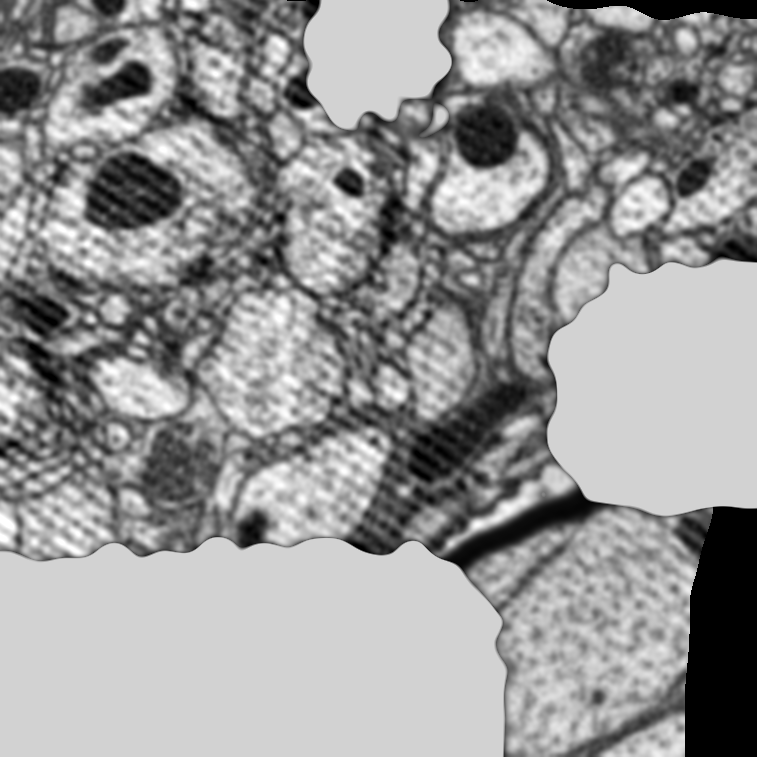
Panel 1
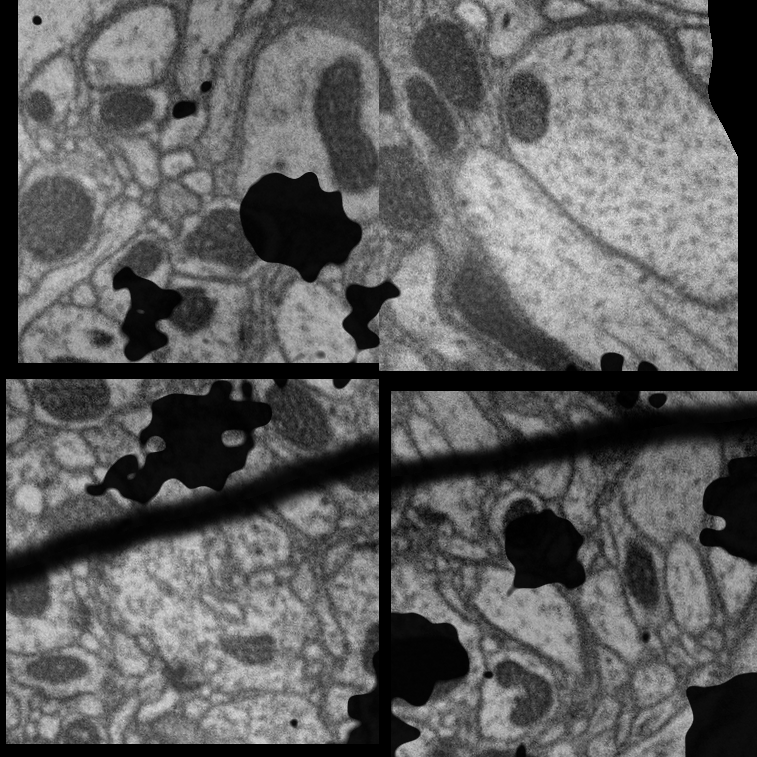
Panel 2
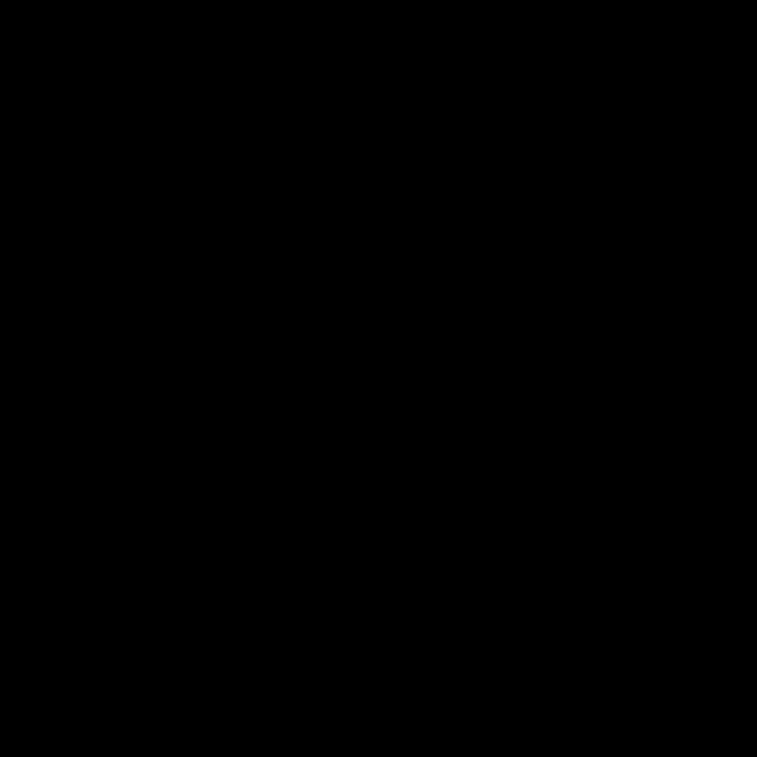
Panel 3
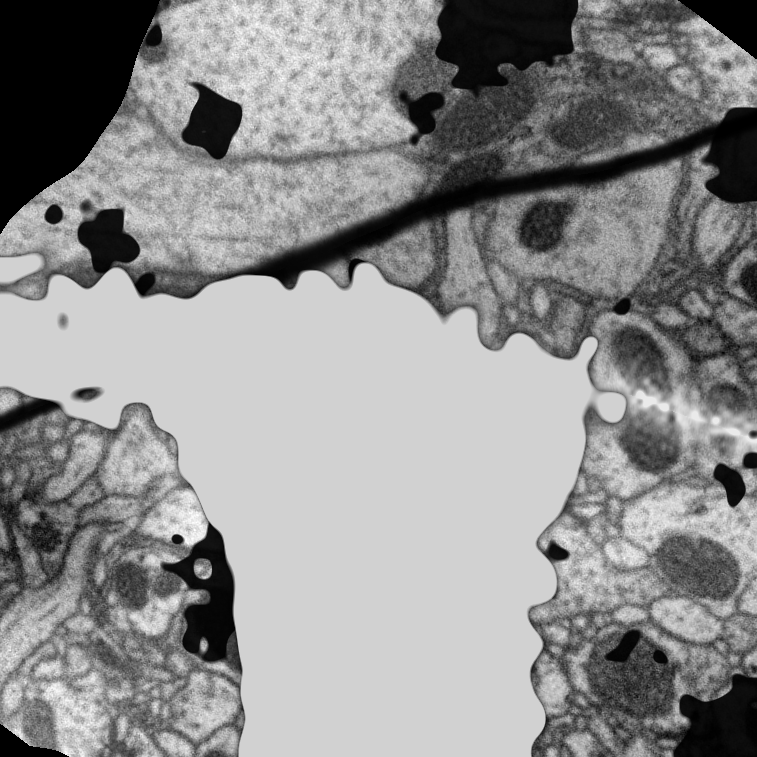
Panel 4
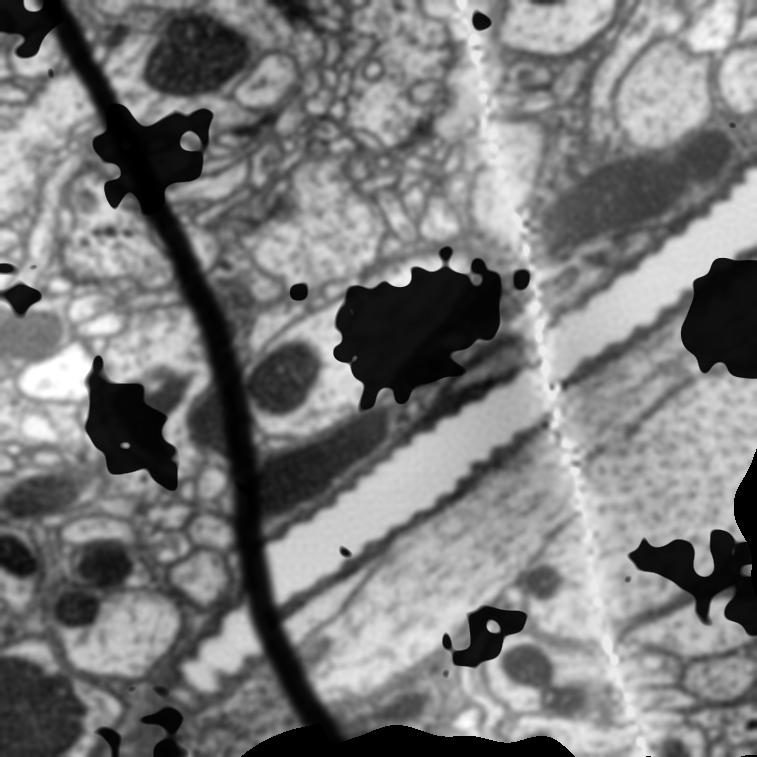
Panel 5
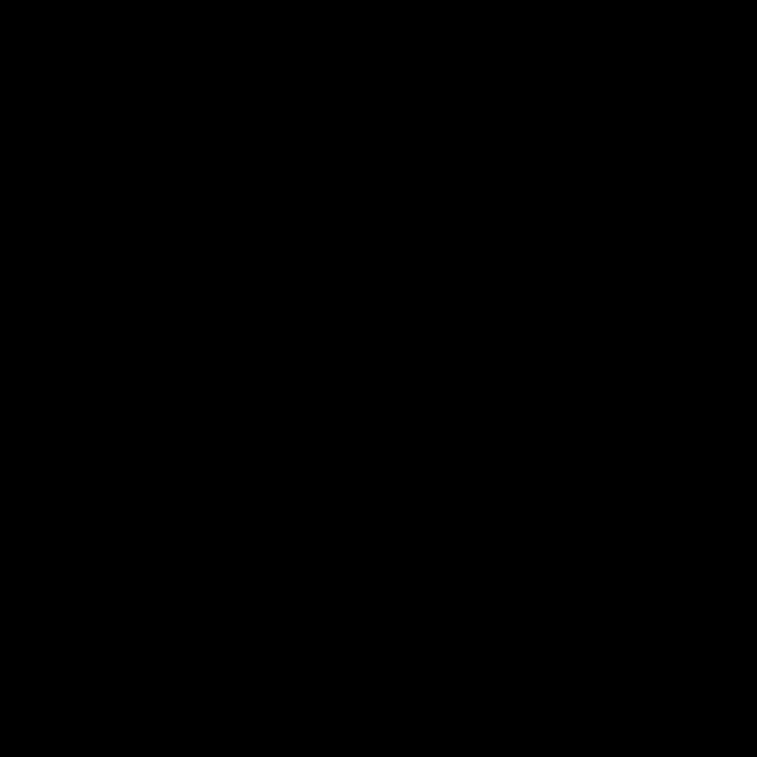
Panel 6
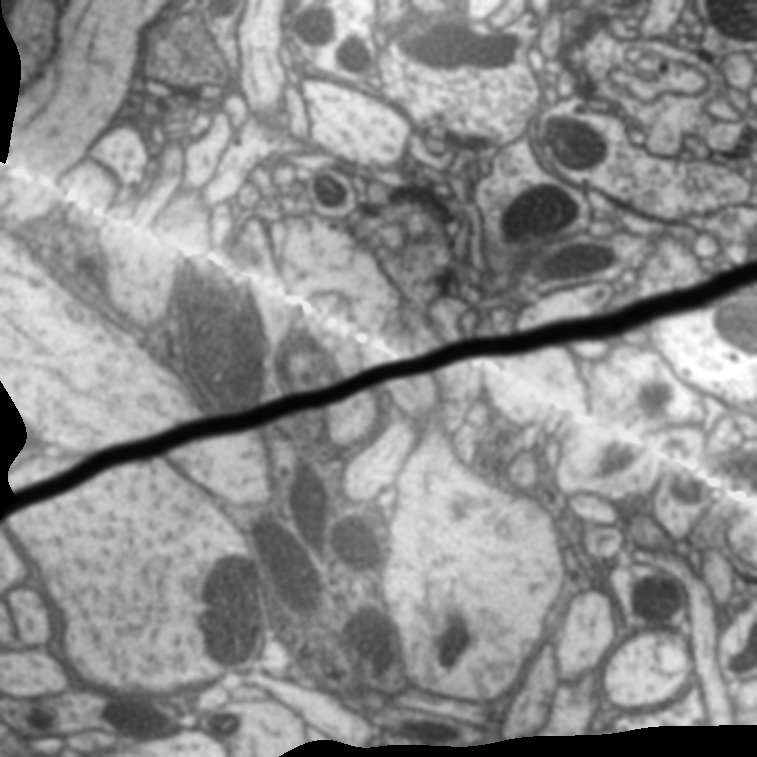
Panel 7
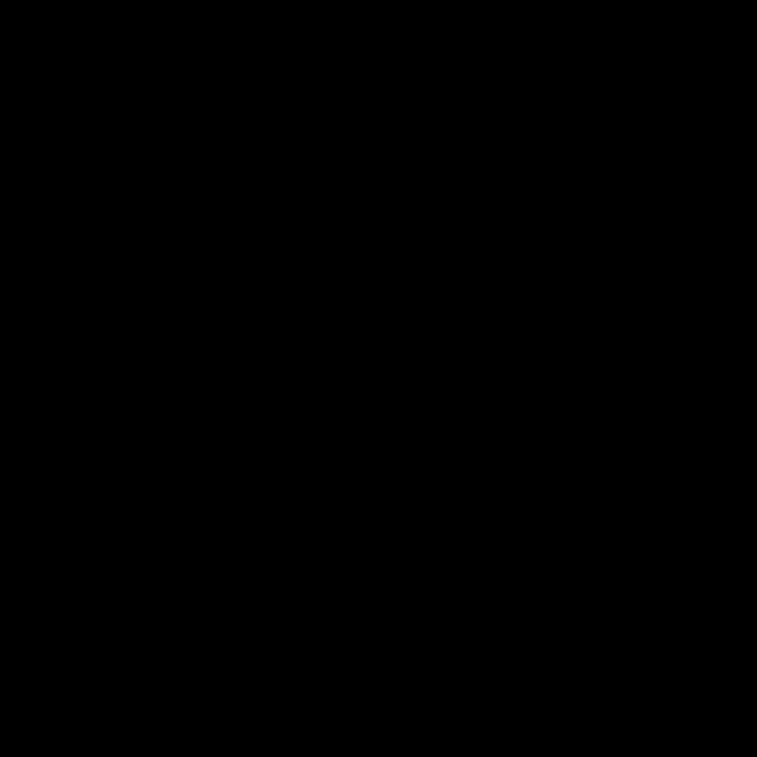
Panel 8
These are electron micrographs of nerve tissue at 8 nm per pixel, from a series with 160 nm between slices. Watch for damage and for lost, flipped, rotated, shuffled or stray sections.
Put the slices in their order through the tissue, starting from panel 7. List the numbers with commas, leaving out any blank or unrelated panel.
7, 4, 2, 1, 5

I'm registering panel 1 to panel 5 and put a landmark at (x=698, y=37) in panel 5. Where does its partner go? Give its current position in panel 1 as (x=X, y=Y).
(x=639, y=202)

